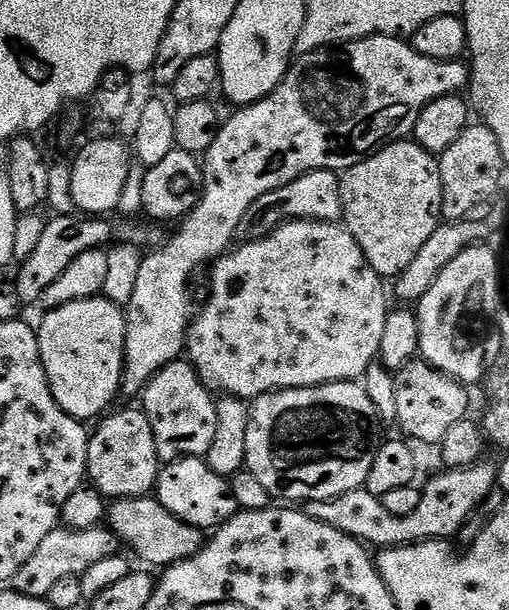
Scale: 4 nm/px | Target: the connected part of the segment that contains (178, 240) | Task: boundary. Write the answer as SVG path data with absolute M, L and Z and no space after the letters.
M371 35L365 39L355 39L352 43L341 43L337 46L327 48L323 51L315 51L309 55L299 56L288 68L288 74L284 76L283 81L276 86L276 91L270 93L262 101L251 103L248 107L242 107L233 110L232 116L225 118L220 125L218 137L214 137L214 145L210 145L210 149L202 156L202 166L204 168L204 196L200 198L200 204L192 210L186 218L179 224L180 227L172 236L161 242L155 249L149 250L147 254L141 258L140 268L138 269L138 281L134 285L134 297L130 297L130 301L126 304L126 349L124 350L124 382L122 384L123 394L139 396L144 388L148 386L153 377L162 370L166 365L177 362L185 354L188 346L188 328L190 326L190 316L193 314L192 303L188 300L188 286L192 283L192 278L199 273L200 270L207 268L216 262L221 255L225 254L233 246L232 239L237 238L236 230L242 221L242 217L246 217L246 209L250 209L250 205L254 205L254 201L258 201L258 197L262 197L266 193L270 193L274 189L278 189L282 185L286 185L290 181L294 181L298 177L302 177L311 171L334 171L343 173L349 171L354 165L358 165L362 160L367 159L373 151L379 151L381 147L397 141L404 141L409 138L414 129L414 125L418 121L418 117L422 113L422 109L428 103L433 103L436 99L441 99L447 95L455 95L463 92L470 83L470 67L464 61L434 61L430 57L422 57L422 53L414 50L411 42L403 39L395 39L394 37L386 37L385 35Z

